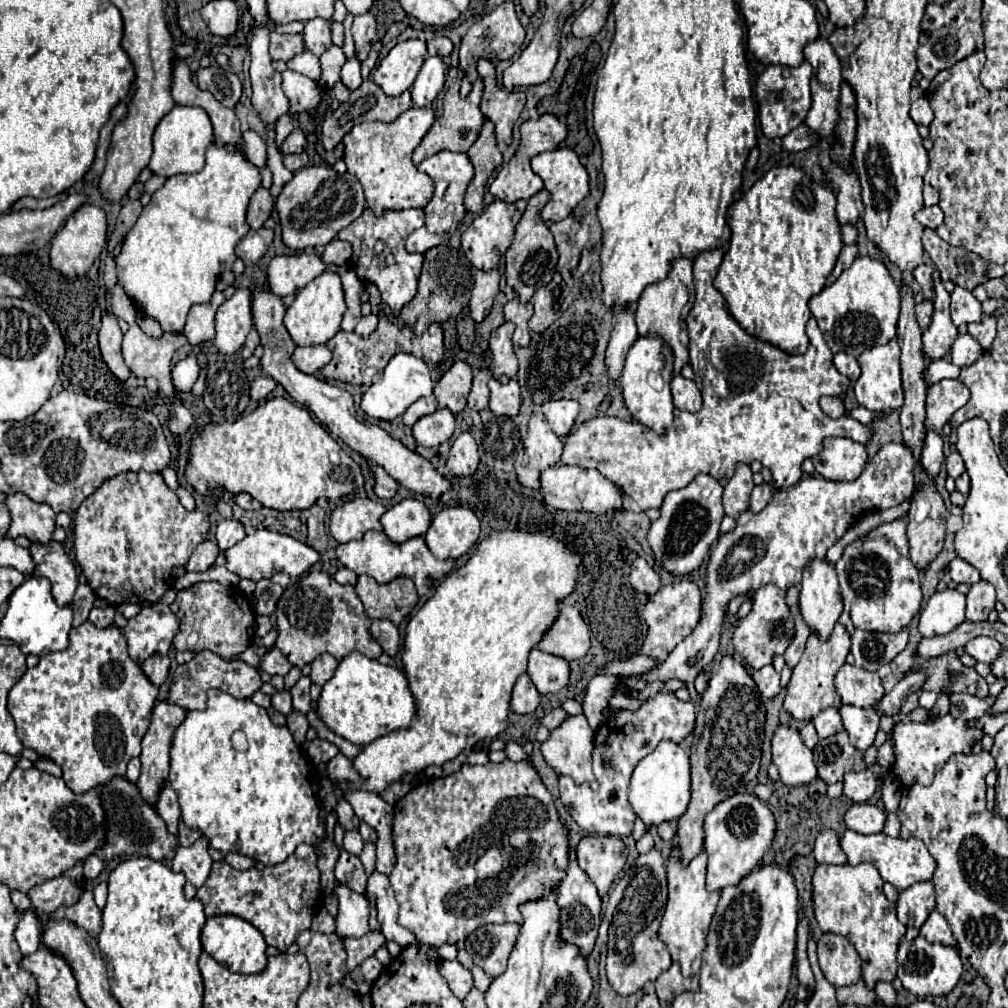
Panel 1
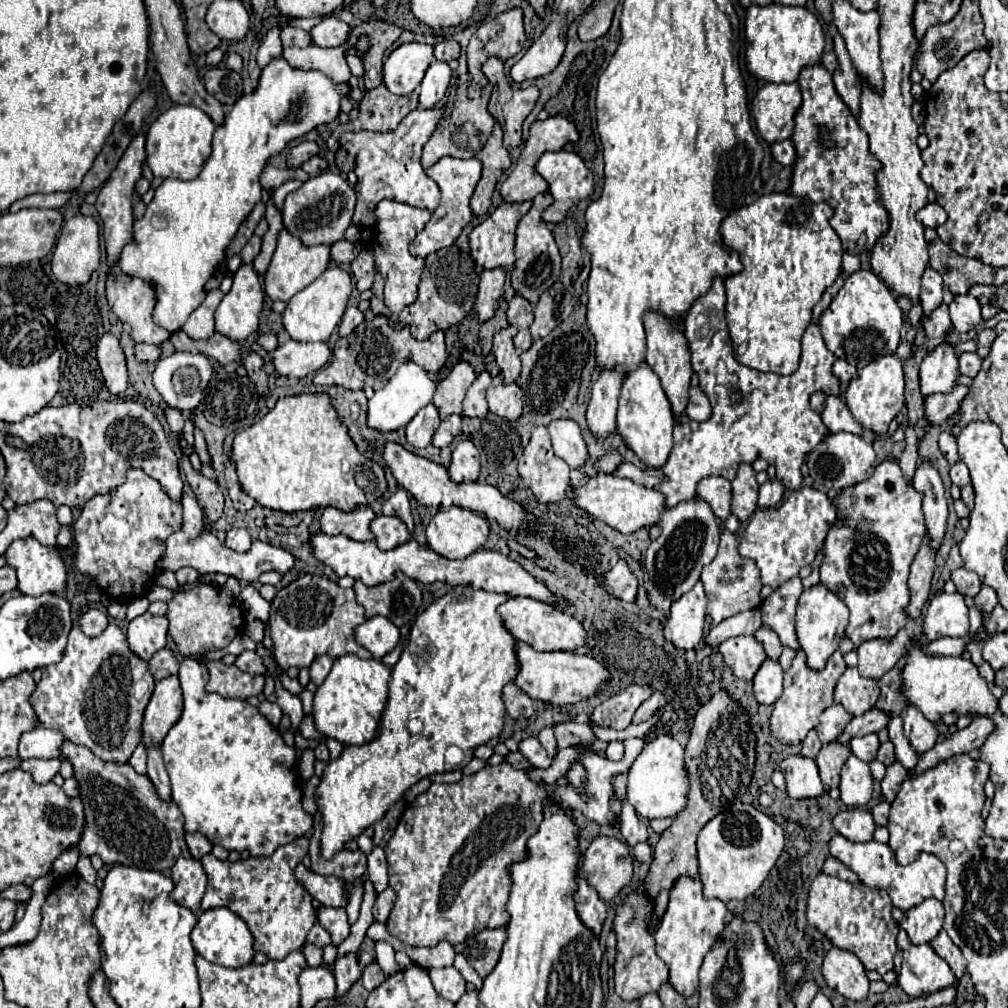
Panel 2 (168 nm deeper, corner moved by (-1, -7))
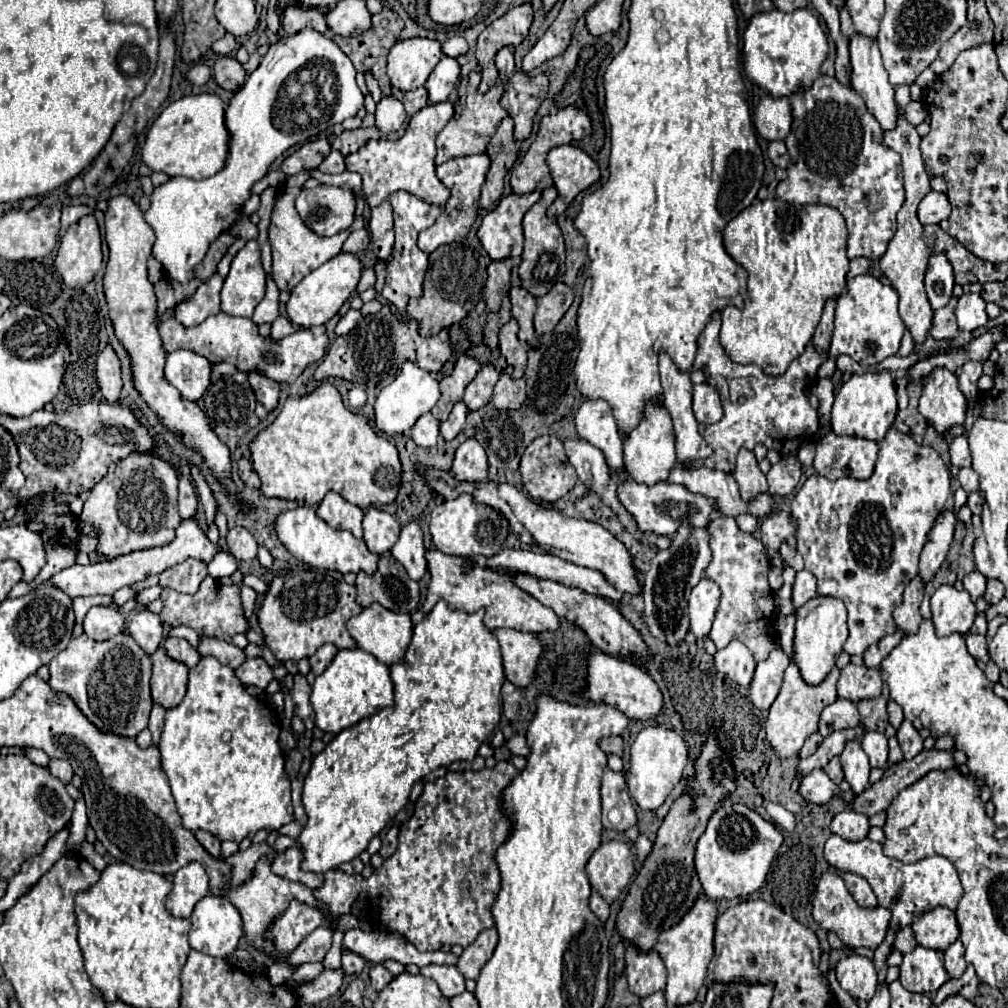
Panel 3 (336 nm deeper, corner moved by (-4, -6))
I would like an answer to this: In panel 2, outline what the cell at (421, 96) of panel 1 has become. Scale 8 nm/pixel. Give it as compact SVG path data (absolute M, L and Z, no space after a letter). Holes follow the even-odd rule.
M433 61L425 73L419 91L419 107L431 109L445 95L451 81L451 67L445 61Z

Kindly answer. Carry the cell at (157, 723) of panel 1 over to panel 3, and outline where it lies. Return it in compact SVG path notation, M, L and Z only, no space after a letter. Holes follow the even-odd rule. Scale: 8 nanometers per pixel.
M162 646L152 654L152 664L152 700L166 710L176 708L186 694L188 668L182 662L170 660Z

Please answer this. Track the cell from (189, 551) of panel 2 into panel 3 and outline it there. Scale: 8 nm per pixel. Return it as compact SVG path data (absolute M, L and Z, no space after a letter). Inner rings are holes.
M196 518L184 520L178 528L176 528L176 538L160 548L150 548L150 550L140 550L140 552L132 552L126 556L120 556L112 562L96 562L96 564L88 564L88 566L70 566L58 574L52 576L52 584L58 586L62 592L66 592L70 598L78 598L78 596L96 596L96 594L114 594L116 590L120 590L122 586L130 586L134 582L140 582L152 574L162 574L166 568L182 564L186 558L194 558L200 560L204 564L208 564L216 554L220 552L220 546L210 542L206 532L198 526Z

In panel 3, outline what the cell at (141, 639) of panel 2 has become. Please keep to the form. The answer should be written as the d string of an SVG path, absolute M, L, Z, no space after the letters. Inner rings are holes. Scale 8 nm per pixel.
M146 608L140 610L132 618L132 622L128 624L128 632L146 654L154 654L160 648L160 644L164 642L164 630L162 630L160 616L152 614Z

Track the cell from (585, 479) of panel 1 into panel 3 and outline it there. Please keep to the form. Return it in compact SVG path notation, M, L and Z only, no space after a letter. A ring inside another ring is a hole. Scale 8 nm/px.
M634 480L618 482L618 500L626 508L626 512L630 512L630 516L634 518L638 530L644 534L672 536L680 524L690 524L690 526L702 528L708 524L708 516L714 510L714 502L710 498L692 494L684 486L668 484L668 482L658 482L654 486L638 484ZM676 510L678 510L678 514L676 514Z

